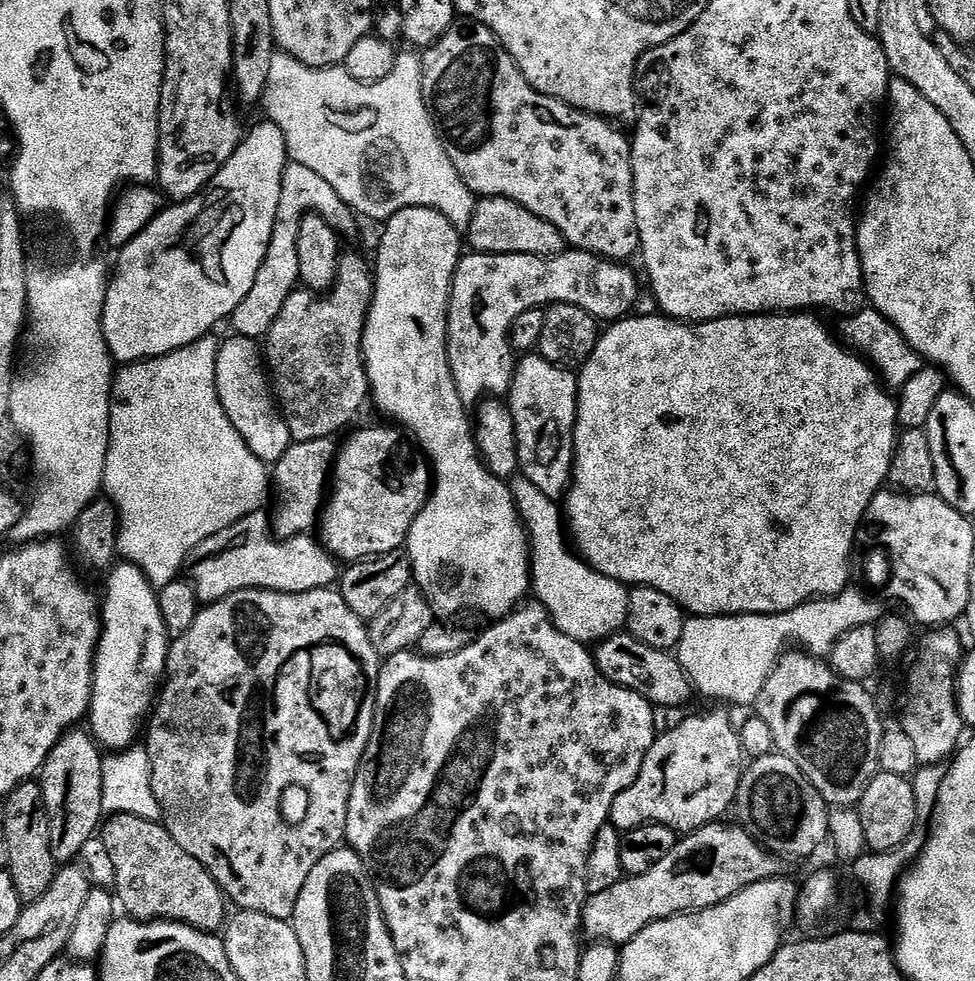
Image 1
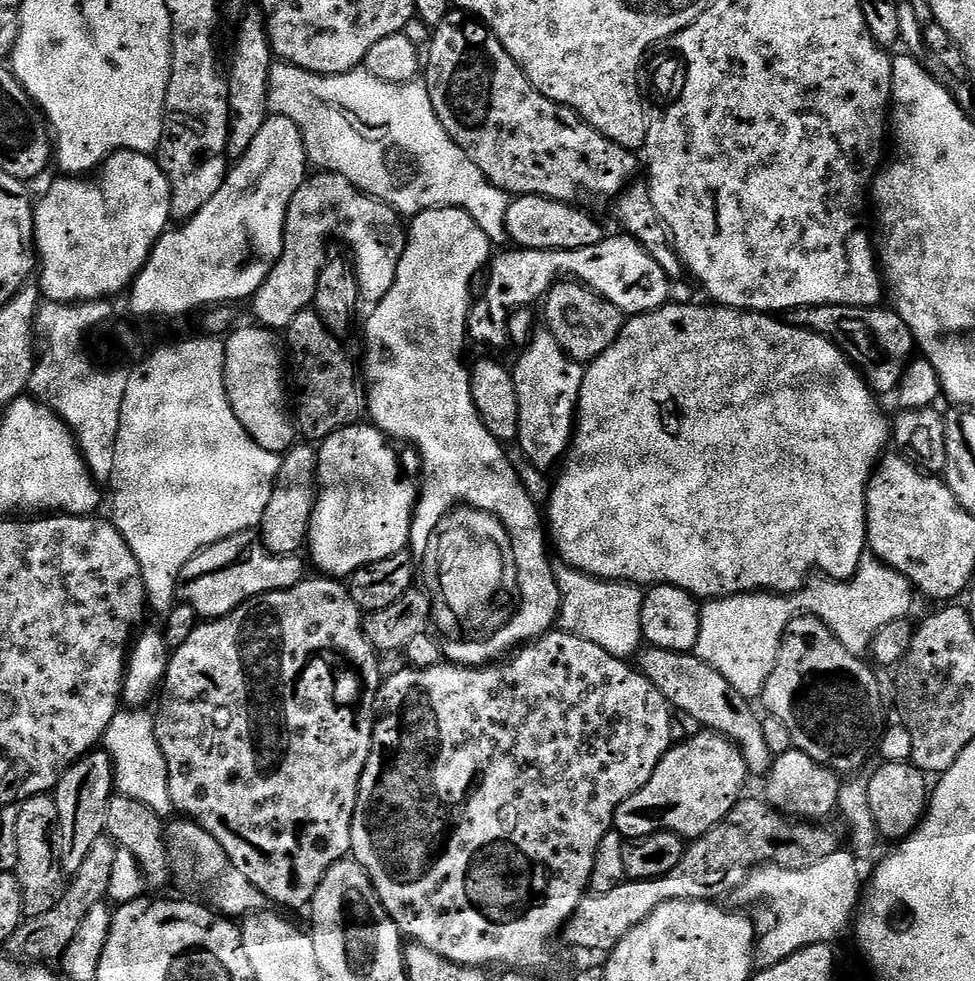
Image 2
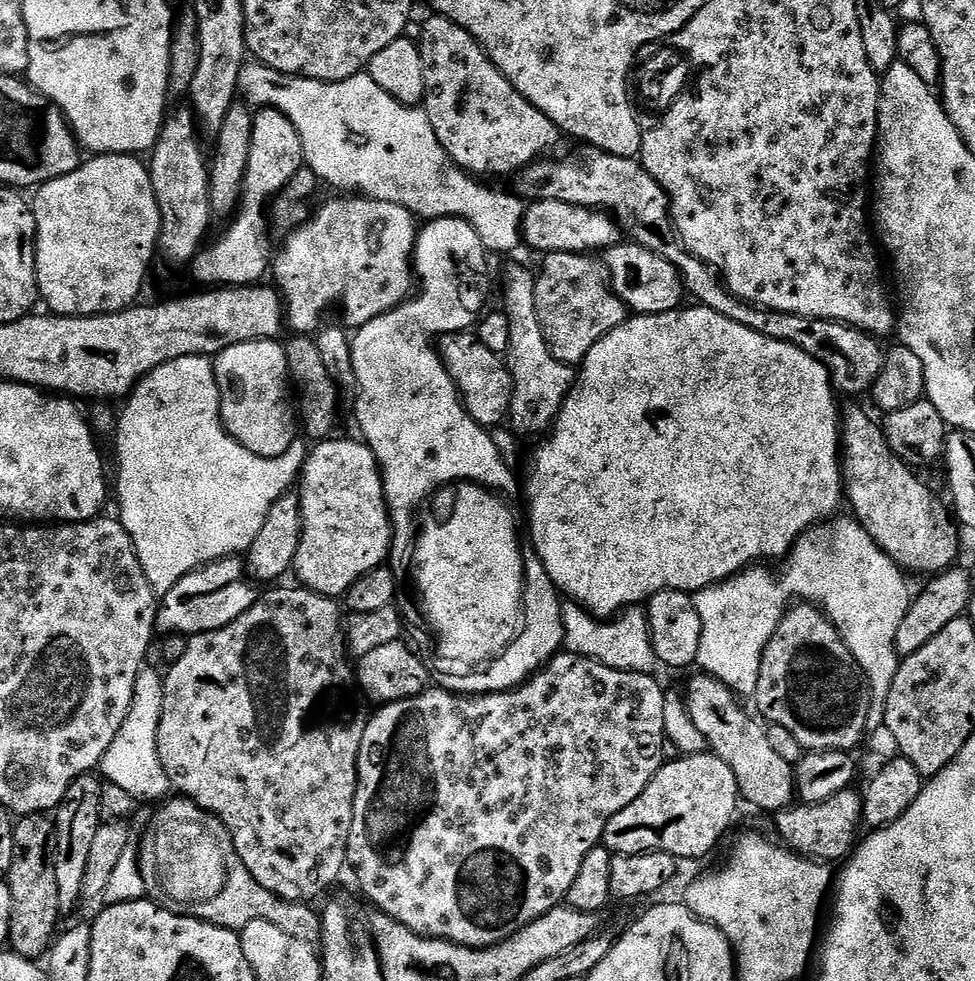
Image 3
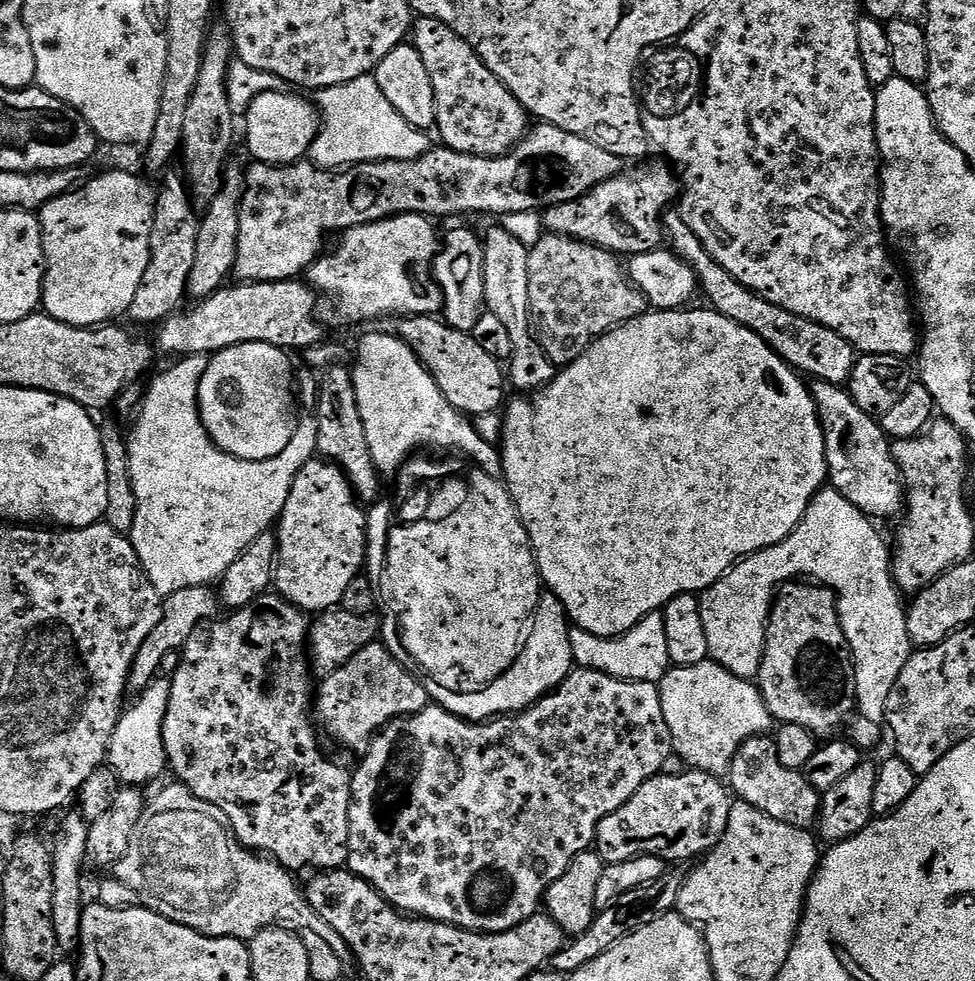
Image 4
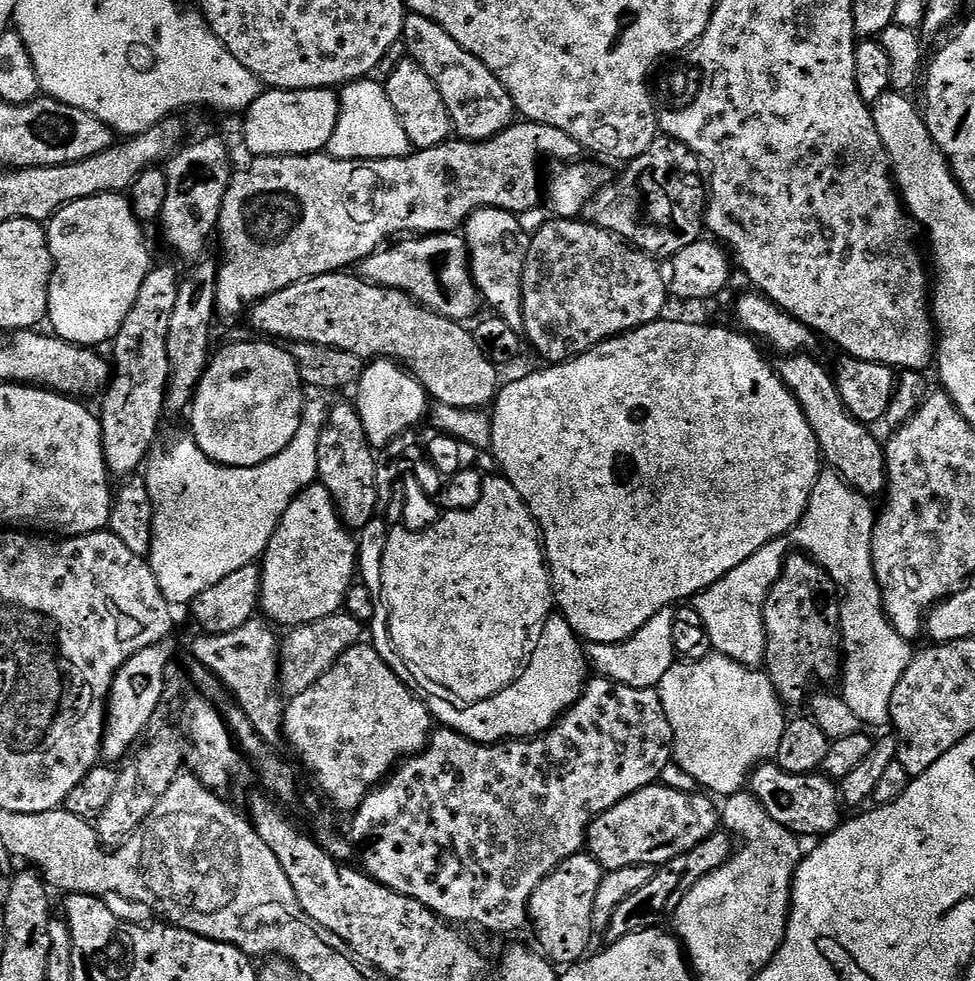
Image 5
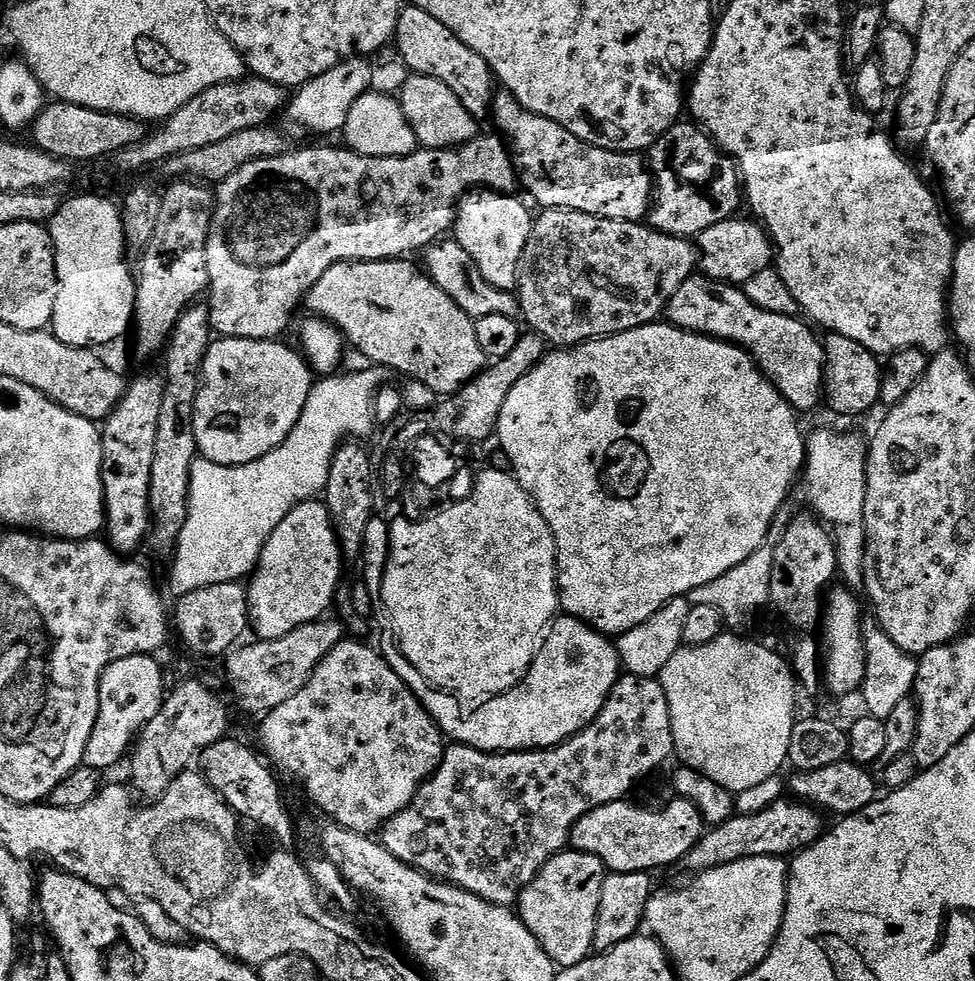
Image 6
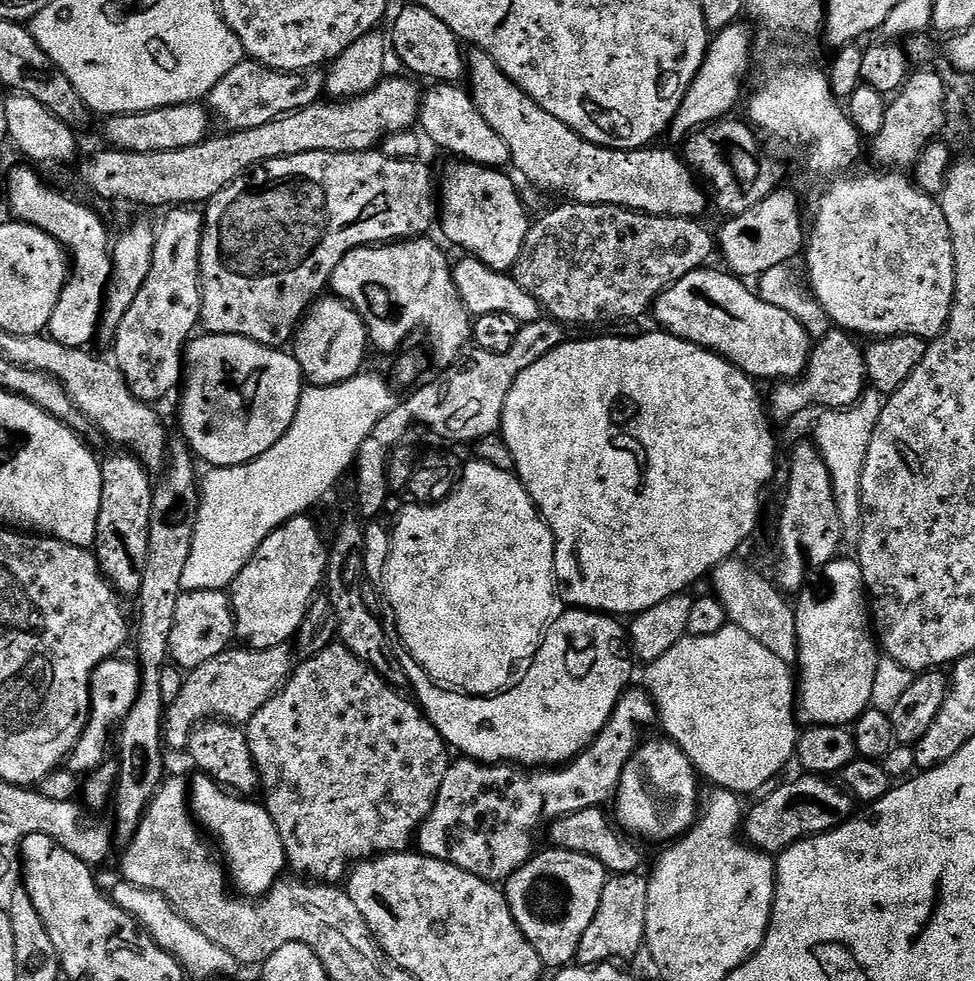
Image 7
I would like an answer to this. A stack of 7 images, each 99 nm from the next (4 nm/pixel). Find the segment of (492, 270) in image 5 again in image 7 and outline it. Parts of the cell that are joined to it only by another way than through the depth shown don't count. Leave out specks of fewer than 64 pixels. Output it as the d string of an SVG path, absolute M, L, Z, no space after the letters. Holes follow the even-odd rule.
M452 162L444 181L438 184L438 224L444 227L444 236L452 244L457 244L467 255L475 256L495 272L508 272L521 263L526 252L524 239L530 227L524 204L516 193L516 184L508 177L509 173L494 168L483 168L481 164Z

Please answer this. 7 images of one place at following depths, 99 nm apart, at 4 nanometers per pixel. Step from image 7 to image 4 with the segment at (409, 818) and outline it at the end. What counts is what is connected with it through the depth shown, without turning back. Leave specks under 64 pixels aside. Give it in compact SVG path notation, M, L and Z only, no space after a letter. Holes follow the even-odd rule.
M373 642L354 654L346 666L327 673L314 694L314 712L319 727L323 731L325 728L342 747L357 754L367 752L372 740L392 720L414 716L430 704L426 686L405 670L391 647L381 644Z

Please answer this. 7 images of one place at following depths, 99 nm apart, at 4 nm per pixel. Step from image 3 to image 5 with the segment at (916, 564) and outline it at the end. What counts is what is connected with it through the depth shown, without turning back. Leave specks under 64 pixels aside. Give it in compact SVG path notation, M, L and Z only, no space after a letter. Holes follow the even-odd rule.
M812 354L785 355L781 359L784 361L778 364L780 379L792 391L798 406L816 431L820 454L827 465L839 473L852 488L857 488L863 496L879 497L885 491L888 482L888 471L884 461L885 445L876 441L873 429L869 425L857 420L855 416L849 416L848 409L844 407L838 394L833 373L829 369L827 372L816 358Z

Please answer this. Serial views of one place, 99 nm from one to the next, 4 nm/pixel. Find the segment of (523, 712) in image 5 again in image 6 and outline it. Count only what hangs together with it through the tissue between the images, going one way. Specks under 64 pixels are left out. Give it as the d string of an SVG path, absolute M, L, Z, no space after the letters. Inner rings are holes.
M377 611L374 620L377 620L380 626L378 648L381 655L390 668L406 682L407 688L421 700L424 709L431 714L440 731L457 744L465 744L483 752L535 752L537 748L557 748L563 740L577 736L583 728L590 726L590 722L598 716L602 706L606 704L606 698L612 693L617 680L622 675L622 665L616 654L616 645L609 637L603 632L595 632L591 626L583 624L573 616L560 614L556 621L554 619L551 621L542 642L542 650L538 650L532 665L528 667L528 673L522 678L522 682L518 682L518 686L514 686L510 691L502 688L498 692L493 692L491 696L483 694L464 696L456 688L440 686L422 670L415 670L398 647L393 624L386 612Z

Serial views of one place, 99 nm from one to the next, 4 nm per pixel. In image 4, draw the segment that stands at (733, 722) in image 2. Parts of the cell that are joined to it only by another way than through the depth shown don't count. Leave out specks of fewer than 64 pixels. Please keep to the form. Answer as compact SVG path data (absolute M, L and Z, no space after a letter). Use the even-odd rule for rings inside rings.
M771 735L752 736L740 747L730 769L731 776L731 791L737 797L740 795L752 810L799 828L811 829L820 819L822 793L809 782L803 771L787 769L779 761L776 741Z

